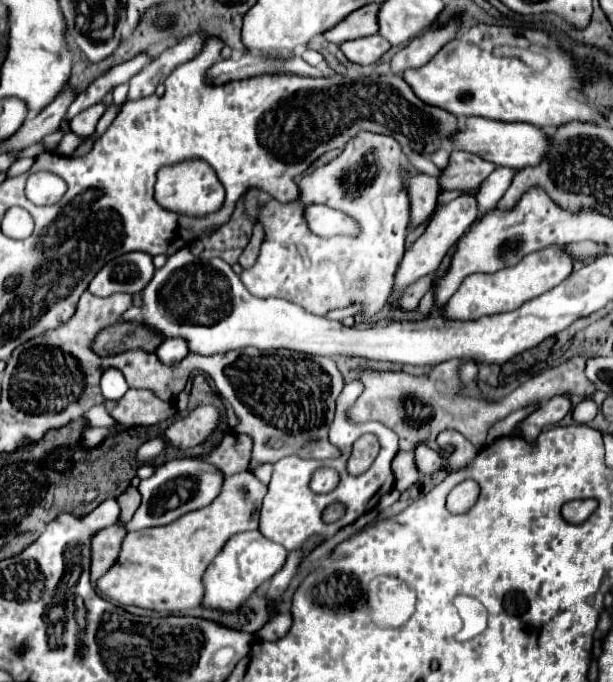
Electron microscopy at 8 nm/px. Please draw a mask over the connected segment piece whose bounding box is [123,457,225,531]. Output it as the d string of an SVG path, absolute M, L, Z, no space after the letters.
M183 457L183 459L173 459L155 469L155 473L149 479L143 479L139 485L139 491L143 495L141 507L133 515L133 519L123 527L126 531L139 531L147 527L159 527L159 525L169 525L175 519L179 519L185 513L203 509L213 503L213 499L221 493L223 487L223 473L211 465L203 463L203 459L195 457Z

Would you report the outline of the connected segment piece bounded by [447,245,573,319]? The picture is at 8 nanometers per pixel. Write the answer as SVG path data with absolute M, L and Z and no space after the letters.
M551 245L541 251L525 255L517 265L505 267L495 273L473 273L469 275L455 295L447 301L447 315L453 319L477 319L491 313L505 313L521 307L527 299L543 295L571 275L573 263L561 251L561 245Z

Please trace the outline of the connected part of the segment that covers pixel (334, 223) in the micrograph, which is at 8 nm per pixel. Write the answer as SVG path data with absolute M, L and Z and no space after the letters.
M315 205L307 209L307 223L311 227L311 231L319 237L335 237L335 235L359 235L361 229L359 225L347 217L341 211L335 209L327 209L323 205Z

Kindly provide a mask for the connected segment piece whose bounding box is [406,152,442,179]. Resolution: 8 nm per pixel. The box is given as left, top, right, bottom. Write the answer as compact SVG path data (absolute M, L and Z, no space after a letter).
M410 152L406 155L406 159L410 166L419 172L426 173L435 178L439 178L441 169L437 168L427 155L423 153Z

